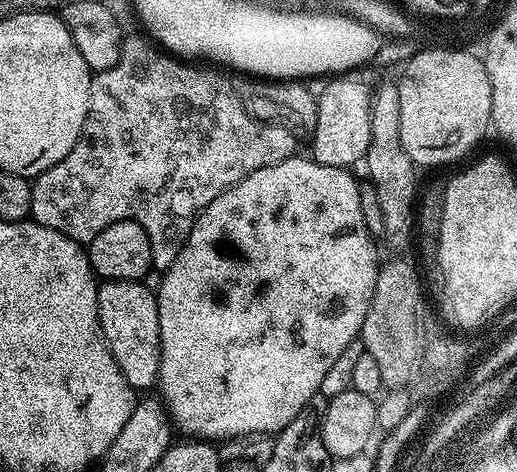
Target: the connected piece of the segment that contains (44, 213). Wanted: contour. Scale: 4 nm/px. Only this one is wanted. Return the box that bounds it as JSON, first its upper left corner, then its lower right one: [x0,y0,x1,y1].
[30,37,296,272]

